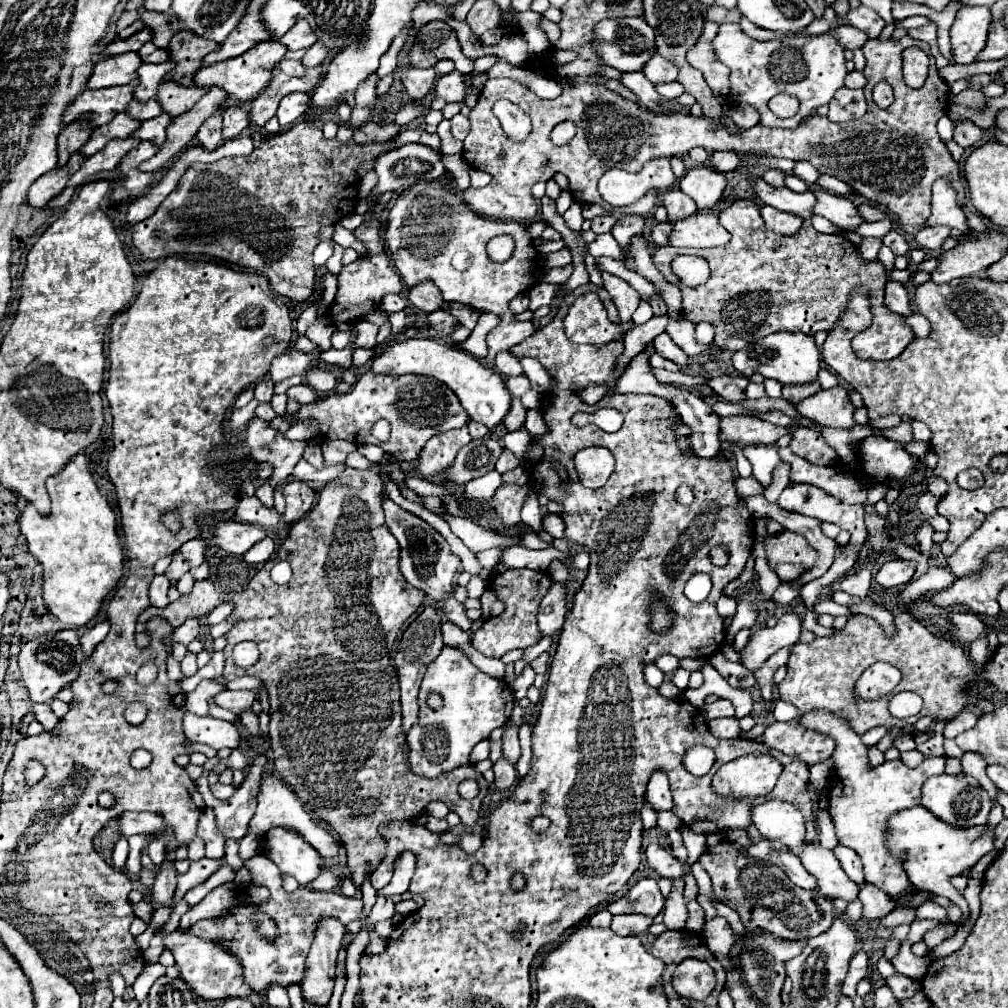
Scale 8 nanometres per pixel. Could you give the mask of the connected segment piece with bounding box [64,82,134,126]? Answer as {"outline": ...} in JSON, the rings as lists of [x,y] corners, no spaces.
{"outline":[[[134,82],[124,86],[110,86],[110,88],[98,88],[98,90],[82,90],[74,104],[64,114],[64,124],[70,124],[78,116],[92,112],[92,124],[102,126],[110,122],[118,112],[124,112],[128,104],[134,98]]]}

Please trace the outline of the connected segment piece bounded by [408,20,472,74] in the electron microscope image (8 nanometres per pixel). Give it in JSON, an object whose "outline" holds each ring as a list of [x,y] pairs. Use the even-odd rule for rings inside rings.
{"outline":[[[434,20],[426,24],[426,28],[420,28],[418,36],[414,36],[412,42],[414,44],[410,46],[410,52],[408,52],[410,68],[430,68],[438,60],[450,58],[458,64],[456,68],[462,74],[472,72],[472,62],[466,56],[462,56],[454,28],[444,20]],[[462,58],[464,58],[464,66],[462,66]]]}

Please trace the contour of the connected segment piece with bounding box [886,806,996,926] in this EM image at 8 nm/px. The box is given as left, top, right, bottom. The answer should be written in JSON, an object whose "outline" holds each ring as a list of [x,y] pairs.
{"outline":[[[916,806],[916,808],[910,808],[910,810],[902,810],[898,812],[896,816],[892,816],[888,820],[888,830],[886,830],[886,846],[894,852],[894,856],[902,858],[904,860],[904,868],[908,872],[908,878],[910,882],[914,884],[916,890],[926,890],[926,892],[932,892],[932,894],[938,894],[938,896],[946,896],[950,898],[954,904],[958,904],[962,908],[962,916],[958,922],[958,926],[962,925],[966,918],[970,915],[968,903],[962,894],[958,894],[956,890],[952,890],[952,884],[950,884],[950,878],[952,876],[960,876],[964,874],[966,870],[970,870],[984,854],[988,854],[992,848],[994,848],[994,826],[990,824],[984,824],[984,826],[974,826],[974,828],[954,828],[952,824],[946,824],[944,820],[938,820],[934,814],[930,814],[930,810],[922,808],[922,806]]]}

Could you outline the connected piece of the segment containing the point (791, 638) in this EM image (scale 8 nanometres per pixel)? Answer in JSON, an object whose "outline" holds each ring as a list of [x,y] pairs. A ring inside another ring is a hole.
{"outline":[[[794,612],[782,614],[774,628],[760,628],[752,634],[748,646],[742,650],[742,662],[748,670],[756,670],[768,656],[780,648],[790,648],[800,638],[800,616]]]}

